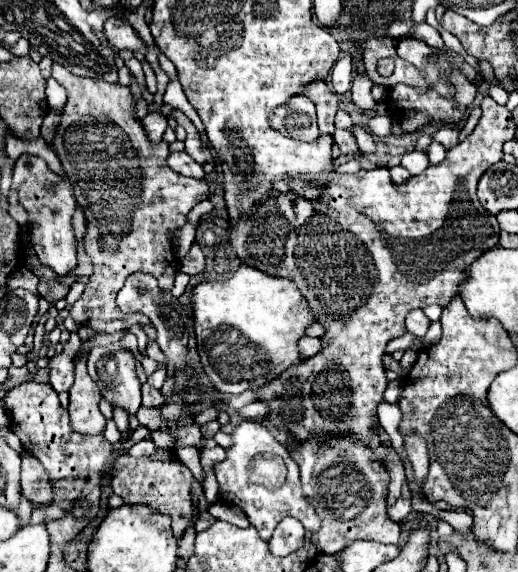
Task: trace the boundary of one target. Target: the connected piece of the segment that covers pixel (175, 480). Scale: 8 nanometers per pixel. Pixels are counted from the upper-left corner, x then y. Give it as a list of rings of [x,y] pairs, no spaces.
[[[156,448],[156,456],[134,458],[122,454],[112,464],[112,490],[124,500],[124,504],[146,504],[148,508],[172,518],[172,532],[182,538],[188,526],[194,526],[194,504],[192,504],[192,472],[180,462],[172,448]]]

